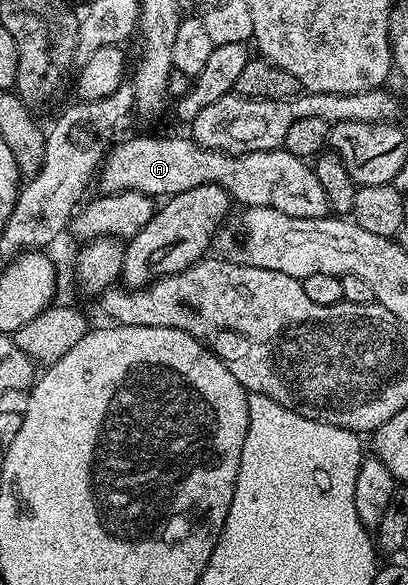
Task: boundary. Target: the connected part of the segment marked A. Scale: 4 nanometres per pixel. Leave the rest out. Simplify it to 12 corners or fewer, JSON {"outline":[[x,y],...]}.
{"outline":[[128,138],[104,194],[221,186],[241,207],[329,217],[315,169],[283,148],[223,154],[184,138]]}

